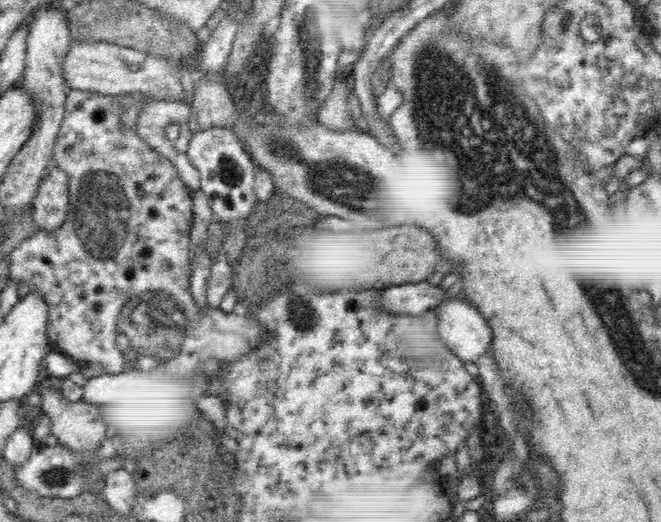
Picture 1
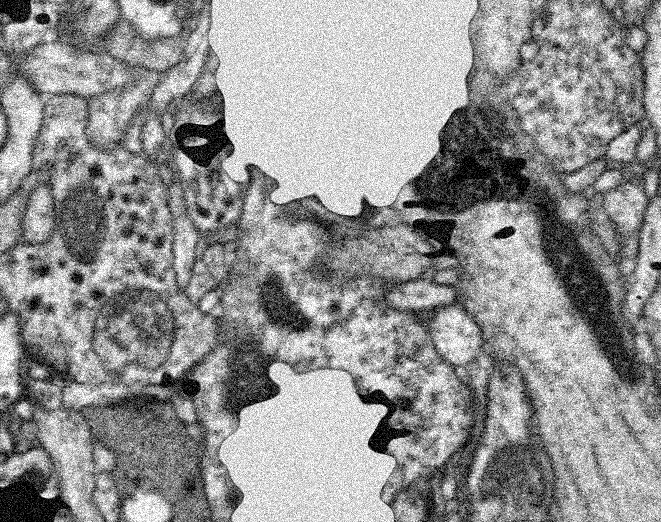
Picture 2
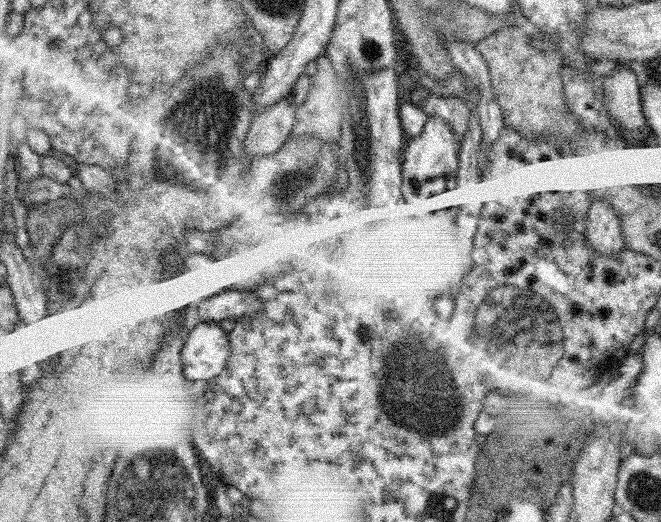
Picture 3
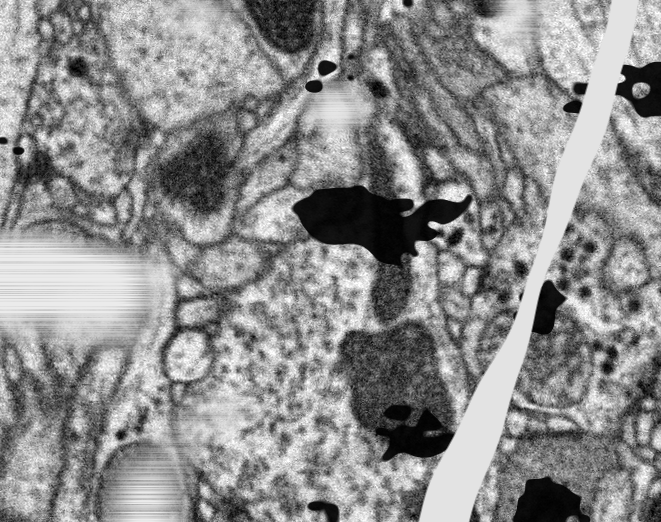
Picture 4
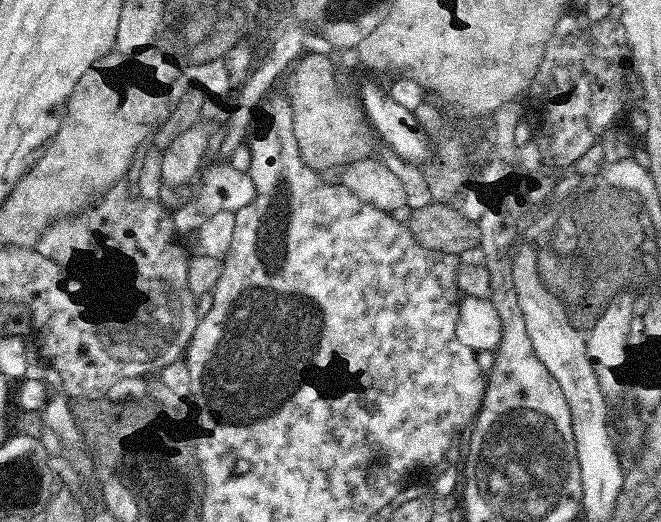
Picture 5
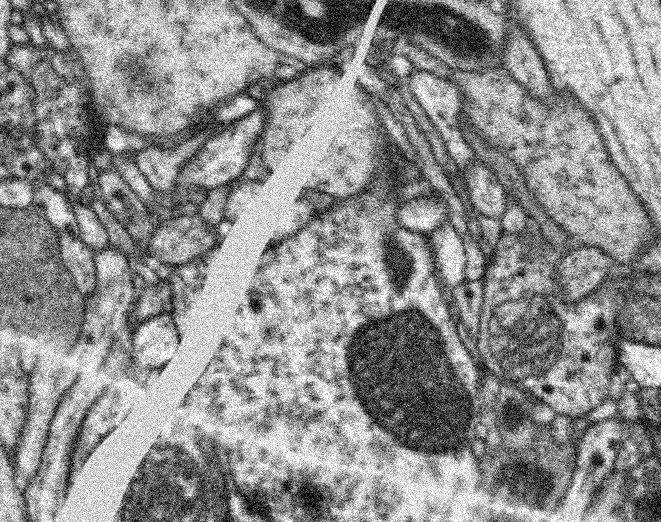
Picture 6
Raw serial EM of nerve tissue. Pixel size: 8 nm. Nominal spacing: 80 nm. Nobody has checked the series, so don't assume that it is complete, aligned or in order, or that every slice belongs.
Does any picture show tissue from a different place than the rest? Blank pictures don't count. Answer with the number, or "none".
none

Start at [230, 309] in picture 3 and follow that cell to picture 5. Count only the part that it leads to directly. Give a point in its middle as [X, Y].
[474, 281]

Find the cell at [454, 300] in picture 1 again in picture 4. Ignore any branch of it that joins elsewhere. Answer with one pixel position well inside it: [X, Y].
[188, 358]

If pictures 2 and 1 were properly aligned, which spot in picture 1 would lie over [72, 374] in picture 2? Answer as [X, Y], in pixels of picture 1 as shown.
[90, 370]

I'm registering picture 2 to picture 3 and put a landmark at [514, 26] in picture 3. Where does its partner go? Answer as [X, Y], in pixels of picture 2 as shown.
[126, 58]

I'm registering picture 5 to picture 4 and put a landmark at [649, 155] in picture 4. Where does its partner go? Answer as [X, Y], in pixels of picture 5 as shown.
[40, 114]

